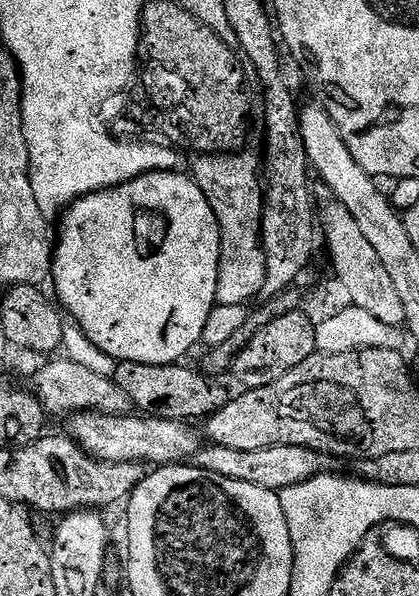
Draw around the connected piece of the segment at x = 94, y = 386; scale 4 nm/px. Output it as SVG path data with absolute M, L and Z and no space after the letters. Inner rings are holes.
M65 358L46 364L34 376L32 391L44 410L51 417L69 418L79 412L103 412L109 416L120 416L131 411L132 405L124 390L111 377L96 374Z

